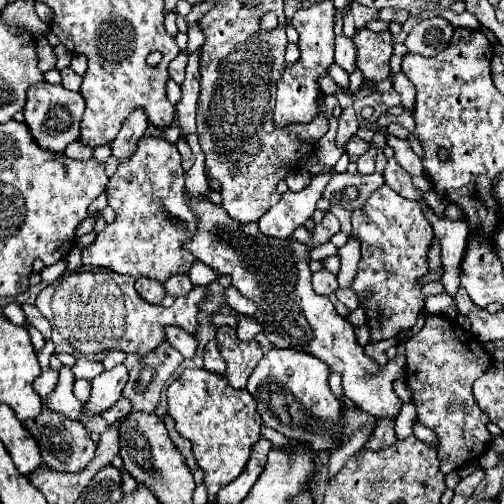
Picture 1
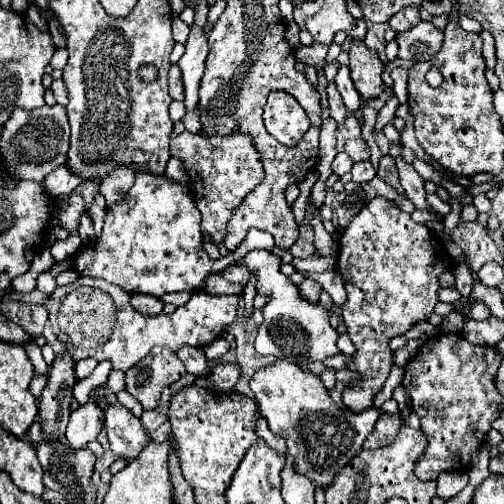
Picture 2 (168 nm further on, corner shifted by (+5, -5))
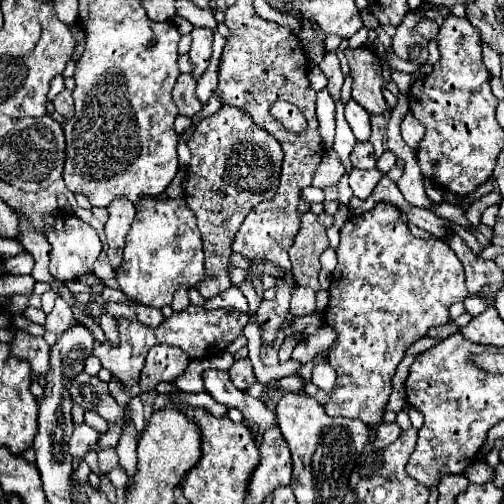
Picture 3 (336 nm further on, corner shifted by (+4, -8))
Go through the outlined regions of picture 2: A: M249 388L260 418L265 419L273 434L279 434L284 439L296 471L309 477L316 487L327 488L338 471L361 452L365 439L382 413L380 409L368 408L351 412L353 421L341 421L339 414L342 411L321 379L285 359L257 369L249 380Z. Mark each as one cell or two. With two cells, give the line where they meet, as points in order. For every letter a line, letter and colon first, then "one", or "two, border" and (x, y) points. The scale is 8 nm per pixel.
A: one

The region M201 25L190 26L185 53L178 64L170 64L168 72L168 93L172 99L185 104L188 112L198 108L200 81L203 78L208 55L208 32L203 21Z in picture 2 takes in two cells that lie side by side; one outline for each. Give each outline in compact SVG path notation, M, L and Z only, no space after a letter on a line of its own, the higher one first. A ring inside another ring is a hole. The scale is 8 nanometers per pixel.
M199 21L201 25L190 26L185 53L179 59L178 67L182 74L182 84L184 85L184 100L185 109L188 112L193 112L198 108L199 104L199 89L200 81L203 78L205 61L208 55L208 32L203 21Z
M170 64L168 72L168 93L172 99L184 100L184 85L182 84L182 74L178 64Z

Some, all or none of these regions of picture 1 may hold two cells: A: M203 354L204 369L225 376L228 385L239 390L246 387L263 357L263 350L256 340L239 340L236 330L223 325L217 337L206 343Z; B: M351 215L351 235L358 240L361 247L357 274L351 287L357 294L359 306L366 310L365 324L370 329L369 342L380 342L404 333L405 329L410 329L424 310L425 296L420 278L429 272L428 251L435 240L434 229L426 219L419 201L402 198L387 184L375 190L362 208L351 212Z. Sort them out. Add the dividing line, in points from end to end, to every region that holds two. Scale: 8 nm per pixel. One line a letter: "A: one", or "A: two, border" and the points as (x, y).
A: two, border (215, 338), (219, 354), (226, 365), (225, 375)
B: one

